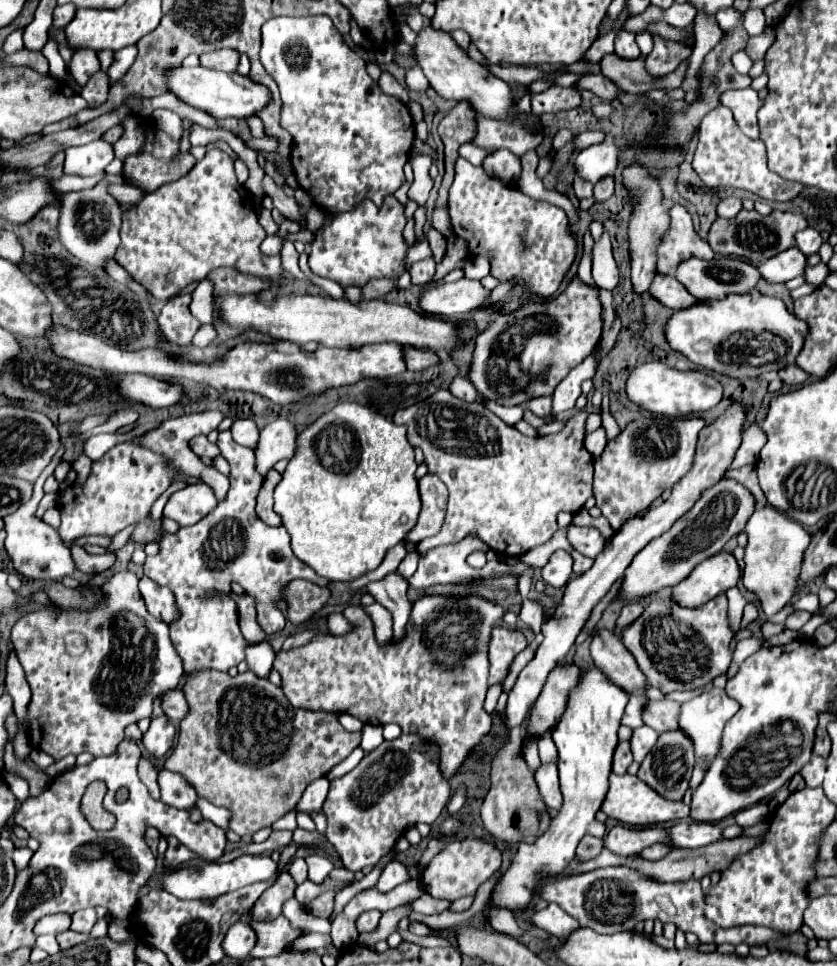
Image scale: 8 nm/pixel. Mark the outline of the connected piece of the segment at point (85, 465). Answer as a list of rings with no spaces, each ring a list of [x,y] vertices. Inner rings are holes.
[[[84,453],[72,463],[72,467],[78,471],[78,479],[76,479],[76,483],[80,483],[80,481],[86,479],[86,475],[88,475],[88,471],[90,471],[90,465],[92,465],[92,459],[86,457]]]

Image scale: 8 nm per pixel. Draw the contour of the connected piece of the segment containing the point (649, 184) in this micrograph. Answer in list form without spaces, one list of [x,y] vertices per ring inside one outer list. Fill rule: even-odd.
[[[626,167],[624,169],[624,185],[632,197],[634,213],[630,219],[628,239],[630,239],[630,257],[632,257],[632,291],[642,295],[648,291],[648,283],[652,281],[652,271],[656,271],[656,243],[660,243],[660,235],[668,229],[668,209],[662,205],[662,189],[656,179],[648,175],[642,167]]]

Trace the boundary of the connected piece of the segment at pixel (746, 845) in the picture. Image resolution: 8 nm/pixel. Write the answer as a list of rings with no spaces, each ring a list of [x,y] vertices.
[[[738,837],[738,839],[720,839],[720,843],[712,843],[712,847],[702,847],[702,849],[680,849],[680,851],[670,851],[664,859],[660,861],[644,861],[640,857],[632,857],[624,865],[638,871],[646,879],[654,879],[660,883],[678,883],[678,881],[700,881],[704,875],[712,875],[714,871],[722,873],[728,869],[728,865],[740,857],[752,851],[760,843],[758,837]]]

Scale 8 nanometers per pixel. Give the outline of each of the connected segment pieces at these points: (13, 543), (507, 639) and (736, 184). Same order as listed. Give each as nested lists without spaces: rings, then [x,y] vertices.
[[[60,447],[54,459],[46,467],[33,485],[32,499],[28,503],[24,503],[16,513],[8,515],[8,519],[4,519],[6,523],[6,553],[10,555],[12,563],[14,563],[14,571],[26,579],[34,579],[34,581],[62,581],[64,577],[72,575],[72,571],[76,569],[70,549],[64,545],[64,541],[60,539],[58,531],[52,529],[50,525],[46,525],[42,519],[36,519],[36,509],[44,496],[43,485],[45,480],[54,473],[56,466],[61,461],[65,449]]]
[[[494,627],[492,639],[488,647],[488,659],[490,670],[488,685],[492,686],[506,677],[512,659],[524,651],[526,637],[520,631],[506,629],[506,627]]]
[[[724,105],[716,107],[702,119],[700,129],[698,129],[698,147],[694,151],[692,167],[708,187],[746,189],[768,201],[792,201],[806,189],[802,183],[784,181],[782,177],[778,177],[766,167],[764,143],[760,139],[754,141],[750,137],[744,137],[732,117],[732,111]]]

